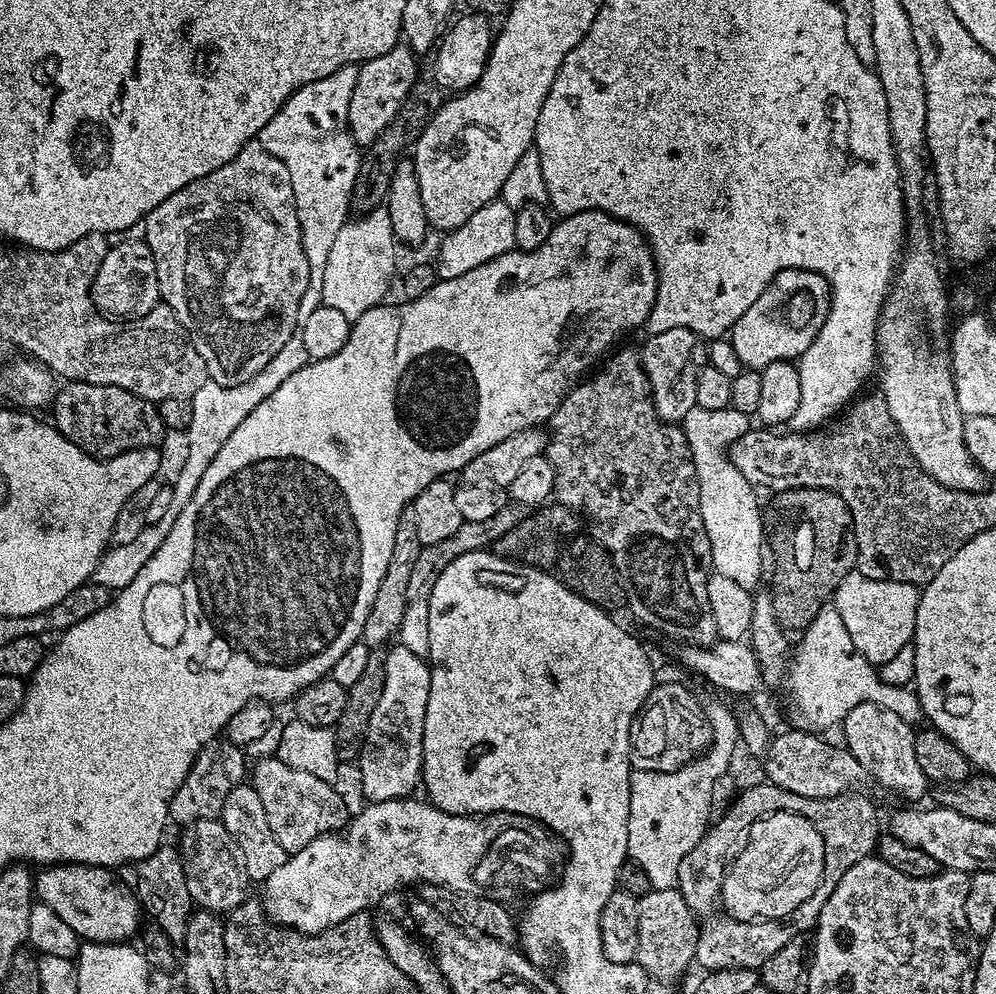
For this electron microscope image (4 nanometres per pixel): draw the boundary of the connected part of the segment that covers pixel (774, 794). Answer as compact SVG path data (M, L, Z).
M761 782L752 784L728 809L720 821L713 823L704 837L696 843L694 850L682 858L682 866L678 866L678 882L676 888L686 898L686 906L695 912L697 917L703 918L700 924L700 937L696 947L695 963L701 964L708 972L718 970L734 970L735 968L760 969L765 962L786 942L795 938L795 934L788 937L787 922L742 922L727 915L708 916L712 912L712 899L715 901L720 895L720 888L724 885L724 873L730 860L730 853L737 847L738 841L747 833L755 820L769 816L775 812L788 812L788 796L790 790L782 790L776 784Z

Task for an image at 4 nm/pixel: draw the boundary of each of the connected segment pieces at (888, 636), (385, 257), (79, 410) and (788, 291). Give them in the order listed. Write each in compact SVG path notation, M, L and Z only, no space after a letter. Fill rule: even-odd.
M853 570L837 586L834 605L857 650L871 664L879 666L890 662L890 658L894 658L902 646L913 643L920 594L921 589L915 584L866 578L860 571Z
M387 207L367 209L360 217L349 219L338 230L330 258L326 258L326 270L322 274L322 304L344 314L355 322L366 310L385 299L388 287L393 287L396 272L396 248L398 241L394 226L390 226ZM396 272L396 273L395 273ZM392 275L393 280L392 280Z
M77 380L61 383L52 398L50 412L56 415L55 428L67 440L74 442L86 454L102 460L110 460L123 452L156 448L159 440L166 436L157 405L118 386Z
M787 268L782 270L758 294L757 300L734 322L730 329L730 341L743 367L763 370L767 364L779 360L795 361L812 344L820 329L825 327L830 305L830 289L822 274Z

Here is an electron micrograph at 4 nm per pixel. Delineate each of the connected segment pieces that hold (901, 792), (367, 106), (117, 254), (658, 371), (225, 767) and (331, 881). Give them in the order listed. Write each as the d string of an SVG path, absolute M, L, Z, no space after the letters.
M860 704L845 715L842 723L844 730L843 743L849 752L858 758L865 773L870 774L884 788L889 788L896 796L908 800L904 802L920 802L924 791L930 788L930 782L918 766L918 754L914 754L914 738L916 732L913 725L907 724L892 714L890 710L874 704Z
M398 42L386 54L378 54L378 58L370 58L359 65L358 82L354 82L354 94L350 94L350 110L348 111L348 133L354 142L367 146L390 126L394 114L398 114L401 104L409 99L412 83L416 80L417 53L407 43Z
M140 238L124 240L121 244L113 243L92 277L90 291L92 305L97 312L109 318L126 321L150 314L150 310L161 303L158 270L150 246Z
M675 328L653 332L647 337L644 348L639 349L640 363L648 375L652 405L657 416L665 422L682 422L692 408L697 407L695 386L697 365L692 365L692 355L696 352L697 333L689 328Z
M217 738L211 744L206 744L203 750L196 755L196 760L190 766L190 770L186 774L182 786L178 786L178 790L168 807L169 817L175 823L177 820L180 826L187 826L196 820L210 820L219 817L220 811L224 808L226 798L230 794L230 790L234 790L245 779L246 764L244 768L244 752L245 749L241 745L231 744L227 738Z
M416 799L365 803L365 808L349 819L342 834L325 832L314 838L314 842L302 846L302 850L291 853L288 860L262 882L263 915L273 924L309 936L350 918L356 912L371 909L371 904L403 884L437 884L440 888L460 892L461 897L486 896L511 902L523 888L529 888L529 893L535 894L557 879L562 868L562 844L539 820L499 810L479 818L451 816L431 802Z

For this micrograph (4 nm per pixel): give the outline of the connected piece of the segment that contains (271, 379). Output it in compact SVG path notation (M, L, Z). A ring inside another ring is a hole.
M293 334L290 338L286 338L286 342L282 342L282 350L278 350L278 354L274 354L274 358L270 358L270 362L266 362L264 369L258 374L254 374L254 378L250 378L238 386L222 386L209 379L205 380L202 386L198 386L196 393L190 397L192 413L190 414L190 426L186 430L188 453L185 454L184 461L180 464L180 473L177 474L176 481L171 481L170 506L158 522L145 525L133 542L111 545L103 553L92 572L91 581L93 583L104 587L109 592L117 592L137 577L138 571L142 570L142 566L149 561L155 550L158 550L158 546L165 541L167 534L170 534L170 530L173 529L178 514L182 514L186 502L190 502L190 498L194 498L194 490L198 490L198 482L202 478L202 474L206 474L206 466L210 466L210 462L214 462L214 454L218 454L218 450L222 450L226 438L230 438L230 434L234 434L234 430L238 430L238 426L242 426L246 414L250 414L250 410L254 410L254 406L258 406L263 400L270 398L270 394L274 394L274 390L278 390L278 386L282 386L282 382L286 382L286 378L290 378L290 374L302 370L302 366L306 366L308 363L310 363L310 359L305 343L302 342L299 334Z

